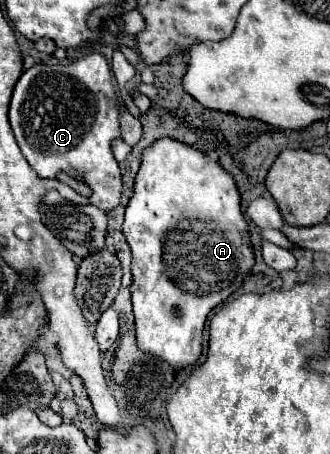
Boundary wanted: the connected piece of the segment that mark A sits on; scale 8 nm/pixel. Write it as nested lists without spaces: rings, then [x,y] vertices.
[[[159,138],[143,154],[133,196],[125,208],[123,234],[133,252],[131,292],[139,348],[163,358],[175,370],[193,366],[203,352],[207,314],[243,284],[253,266],[249,228],[241,214],[241,196],[235,180],[203,152],[171,138]]]

